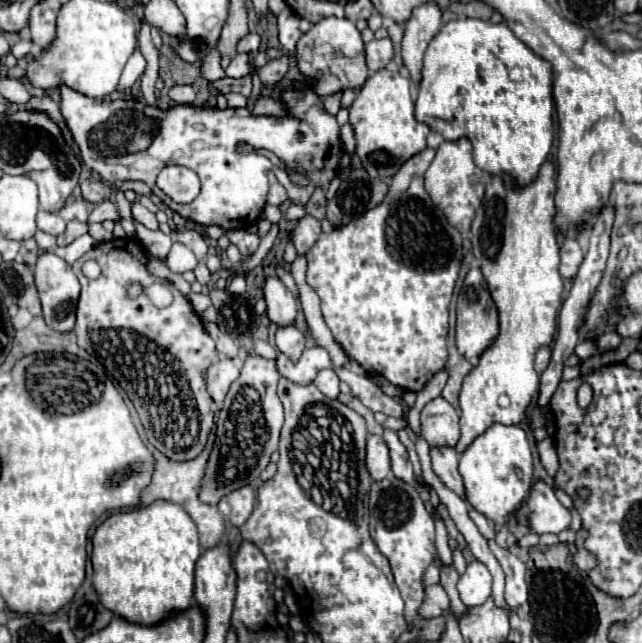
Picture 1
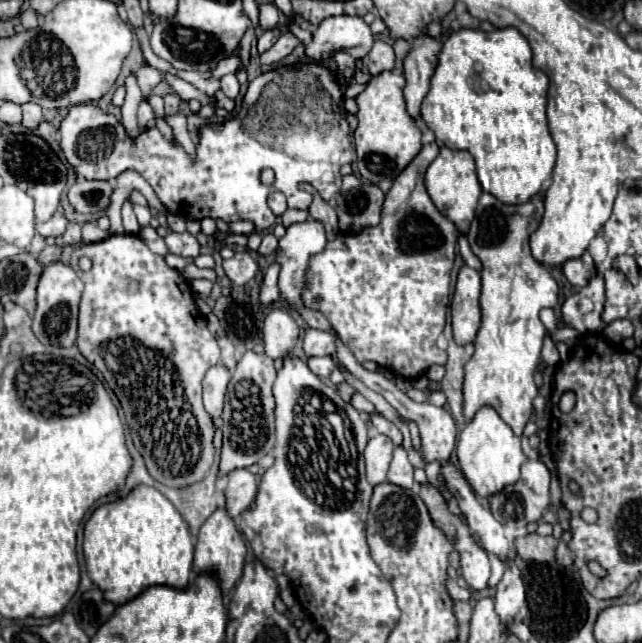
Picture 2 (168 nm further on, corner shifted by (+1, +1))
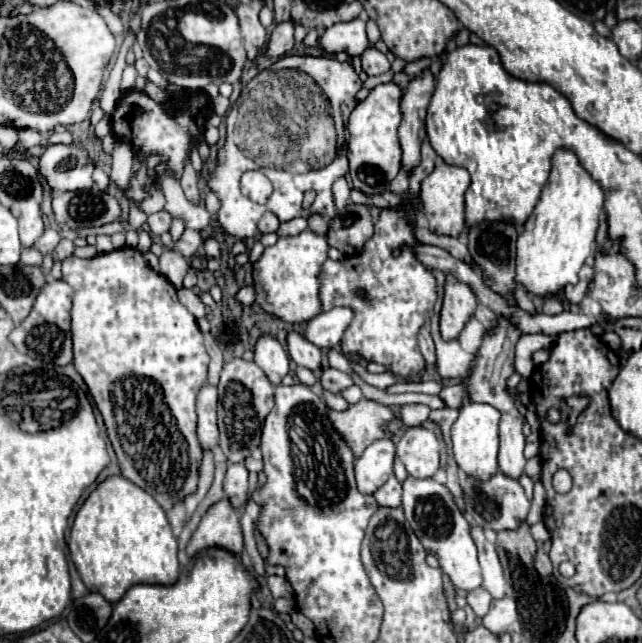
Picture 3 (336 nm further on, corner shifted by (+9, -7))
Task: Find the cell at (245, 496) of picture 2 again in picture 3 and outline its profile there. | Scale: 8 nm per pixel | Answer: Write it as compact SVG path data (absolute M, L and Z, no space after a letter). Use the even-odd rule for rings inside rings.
M230 464L224 478L224 494L234 508L240 508L248 500L248 470L244 464Z

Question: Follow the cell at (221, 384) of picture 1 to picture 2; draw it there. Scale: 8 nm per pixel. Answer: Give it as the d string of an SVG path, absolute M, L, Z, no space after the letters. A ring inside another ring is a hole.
M222 364L212 366L206 376L204 376L204 408L212 418L218 418L222 414L222 404L224 404L224 394L226 386L230 382L230 370L224 368Z

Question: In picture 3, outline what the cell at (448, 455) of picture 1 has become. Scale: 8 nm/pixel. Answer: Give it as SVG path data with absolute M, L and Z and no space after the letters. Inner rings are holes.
M470 526L470 530L472 530L472 540L478 548L478 560L480 560L480 566L482 566L482 576L484 576L482 586L494 598L500 598L500 596L506 594L506 582L504 582L502 566L500 566L498 554L496 554L496 546L486 540L484 530L480 526Z

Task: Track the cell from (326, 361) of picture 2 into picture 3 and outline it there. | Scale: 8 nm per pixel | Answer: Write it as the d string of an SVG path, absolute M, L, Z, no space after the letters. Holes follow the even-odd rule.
M294 332L288 334L286 348L290 358L298 366L304 366L312 372L318 372L322 368L322 352L314 344L308 344L308 340L304 340L302 334L294 334Z

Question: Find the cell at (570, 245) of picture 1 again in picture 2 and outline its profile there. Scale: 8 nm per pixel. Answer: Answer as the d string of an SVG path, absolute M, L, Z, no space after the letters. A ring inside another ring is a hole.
M584 252L584 256L568 260L562 270L572 286L584 288L584 284L588 284L588 280L594 276L594 260L588 252Z

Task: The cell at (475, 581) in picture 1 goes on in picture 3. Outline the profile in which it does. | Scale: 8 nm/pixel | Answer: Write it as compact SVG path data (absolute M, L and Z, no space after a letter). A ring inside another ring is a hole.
M408 476L404 480L404 494L402 494L402 508L406 512L406 520L410 522L412 530L424 544L426 552L436 554L440 568L450 576L452 584L460 590L476 590L482 586L480 564L476 558L476 546L470 536L470 524L460 514L450 490L438 484L434 478L414 478Z

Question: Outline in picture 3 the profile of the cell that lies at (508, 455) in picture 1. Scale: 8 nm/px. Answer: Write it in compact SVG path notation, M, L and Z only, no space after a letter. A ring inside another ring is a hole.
M472 402L460 410L460 416L452 426L454 460L464 474L480 482L488 482L494 474L498 474L498 420L500 412L496 408Z

